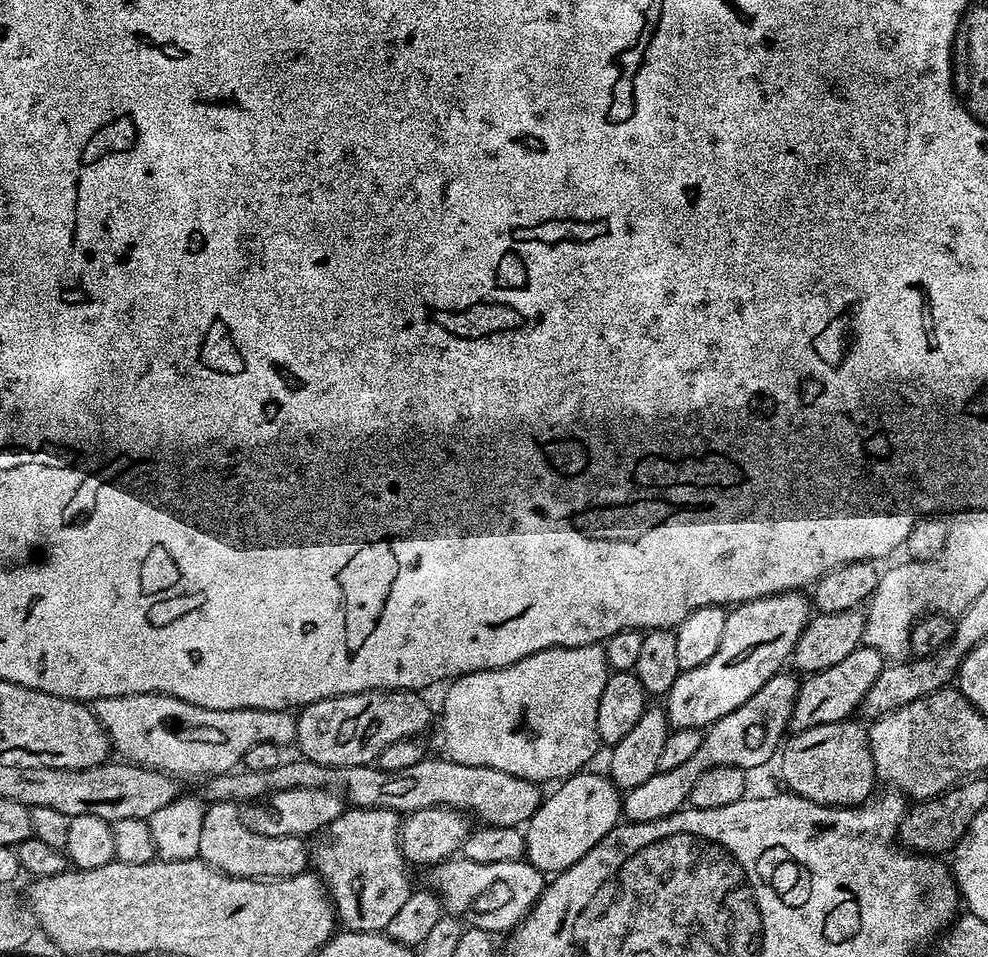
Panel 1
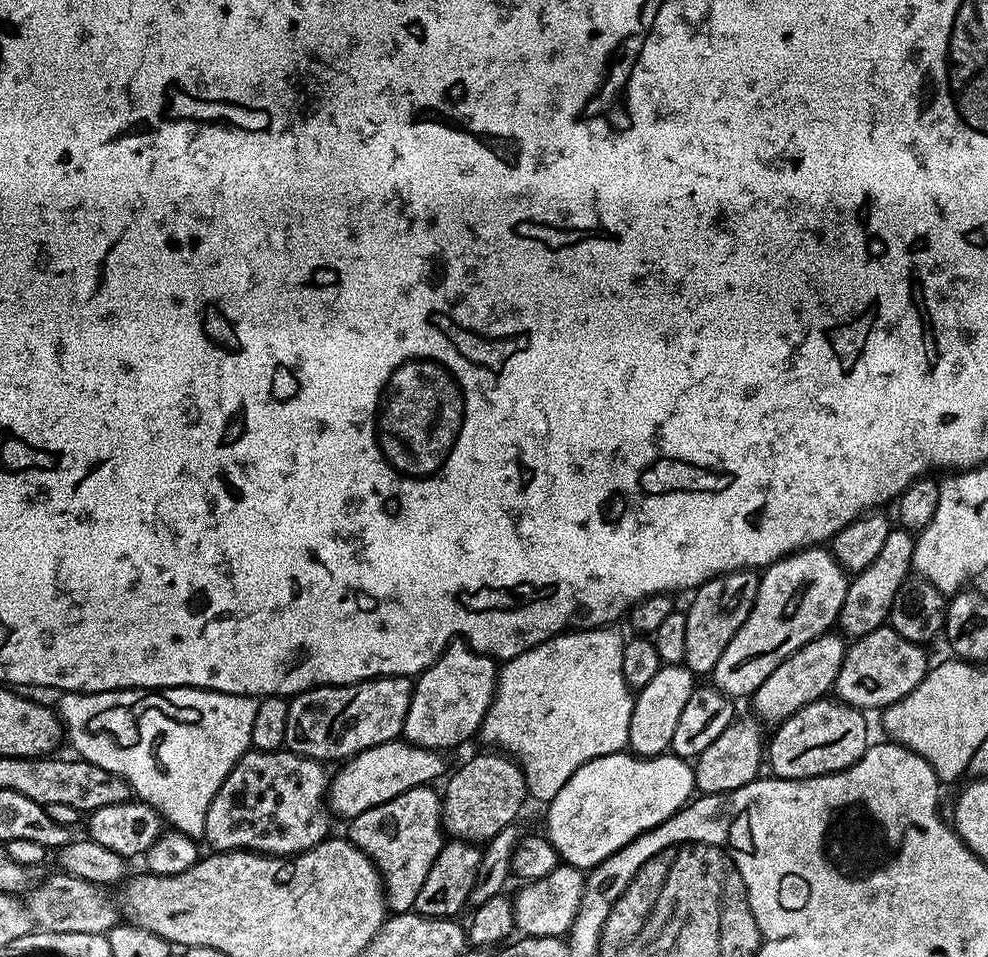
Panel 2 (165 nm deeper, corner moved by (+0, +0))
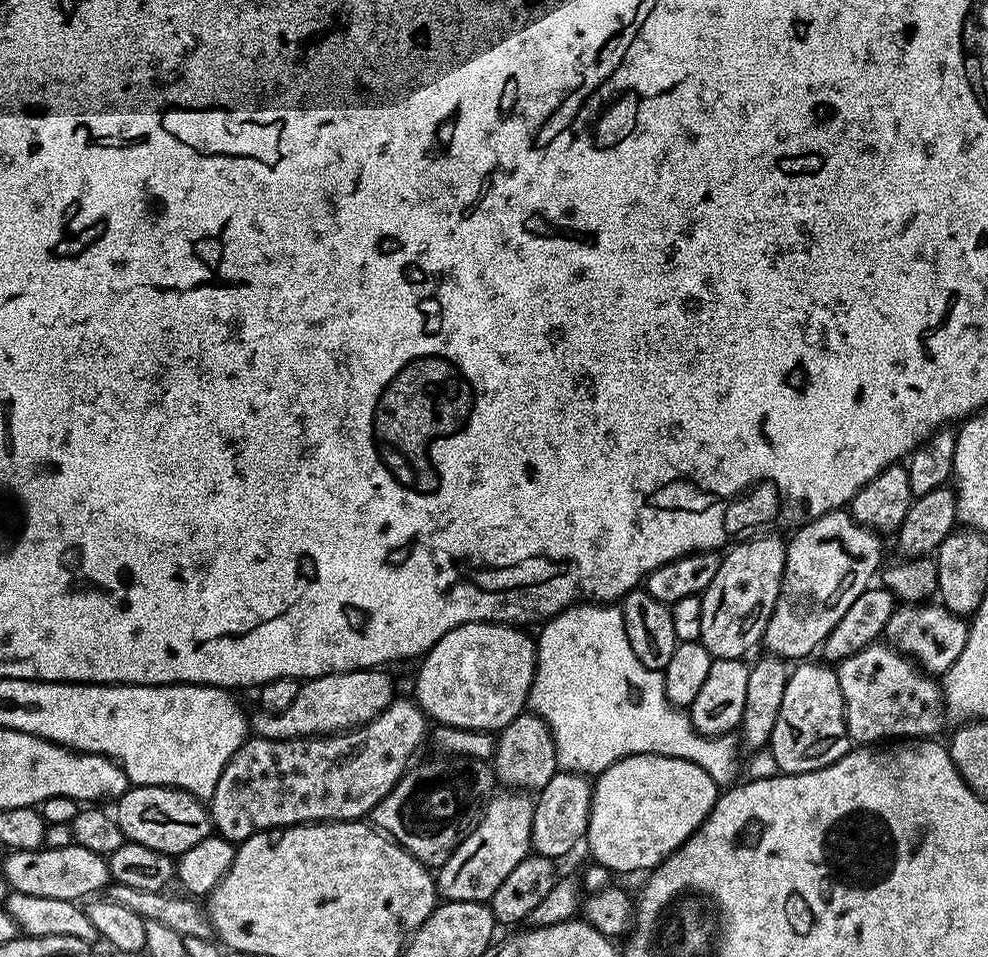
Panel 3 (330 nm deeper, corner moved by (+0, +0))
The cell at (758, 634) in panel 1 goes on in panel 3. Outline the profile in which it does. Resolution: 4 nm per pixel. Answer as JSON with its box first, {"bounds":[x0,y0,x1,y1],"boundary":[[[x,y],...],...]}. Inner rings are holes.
{"bounds":[762,510,881,662],"boundary":[[[848,510],[828,512],[825,516],[795,529],[791,536],[792,541],[789,539],[786,544],[786,566],[782,574],[778,602],[774,606],[774,614],[770,614],[762,644],[763,647],[768,647],[765,649],[771,655],[778,656],[785,662],[800,662],[811,657],[808,655],[823,645],[834,626],[838,626],[842,614],[846,614],[846,610],[854,606],[854,598],[858,598],[858,594],[865,592],[873,583],[872,575],[881,571],[881,537],[858,523]]]}

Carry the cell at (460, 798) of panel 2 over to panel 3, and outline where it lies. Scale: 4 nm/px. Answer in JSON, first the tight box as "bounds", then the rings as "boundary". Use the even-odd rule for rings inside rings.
{"bounds":[490,710,560,790],"boundary":[[[530,710],[520,713],[514,722],[501,728],[496,736],[496,752],[490,761],[494,776],[512,790],[539,790],[554,778],[560,768],[556,757],[556,747],[550,726],[541,716],[535,716]]]}

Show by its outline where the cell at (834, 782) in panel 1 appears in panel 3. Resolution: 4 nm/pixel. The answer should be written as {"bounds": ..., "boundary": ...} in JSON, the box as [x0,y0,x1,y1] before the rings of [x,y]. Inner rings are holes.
{"bounds":[770,662,850,776],"boundary":[[[812,662],[797,663],[788,673],[786,694],[782,694],[778,722],[774,722],[770,741],[777,769],[789,776],[822,770],[850,750],[842,686],[838,686],[836,668],[824,662],[808,663]]]}

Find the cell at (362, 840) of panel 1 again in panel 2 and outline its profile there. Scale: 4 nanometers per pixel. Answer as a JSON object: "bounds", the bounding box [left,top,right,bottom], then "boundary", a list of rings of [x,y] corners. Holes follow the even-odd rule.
{"bounds":[347,786,446,913],"boundary":[[[425,786],[406,790],[382,806],[358,814],[347,825],[347,839],[372,859],[382,877],[384,898],[393,913],[410,912],[416,907],[418,890],[434,866],[434,858],[444,849],[446,833],[442,827],[442,796],[435,787]]]}

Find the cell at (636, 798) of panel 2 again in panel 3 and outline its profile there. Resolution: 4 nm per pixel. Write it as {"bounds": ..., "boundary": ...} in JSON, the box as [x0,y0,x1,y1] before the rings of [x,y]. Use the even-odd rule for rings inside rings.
{"bounds":[586,756,718,874],"boundary":[[[627,756],[616,760],[605,772],[595,777],[592,785],[592,805],[588,819],[586,845],[592,851],[592,860],[606,867],[612,874],[618,872],[647,873],[659,868],[671,852],[678,850],[702,826],[710,814],[718,795],[718,786],[694,762],[669,756]]]}

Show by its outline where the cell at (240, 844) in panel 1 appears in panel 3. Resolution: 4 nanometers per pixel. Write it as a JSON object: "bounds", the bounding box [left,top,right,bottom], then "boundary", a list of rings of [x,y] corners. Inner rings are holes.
{"bounds":[210,699,430,842],"boundary":[[[393,699],[391,704],[386,706],[370,722],[360,725],[358,728],[349,728],[347,732],[337,732],[331,736],[297,736],[294,740],[271,740],[265,736],[256,736],[245,740],[243,746],[230,758],[228,765],[222,770],[218,778],[218,786],[214,786],[214,794],[210,801],[210,811],[212,814],[212,827],[225,840],[239,842],[250,838],[259,832],[270,832],[273,828],[292,828],[296,824],[323,824],[334,820],[359,820],[363,821],[394,790],[394,786],[404,773],[408,771],[413,763],[412,755],[420,748],[420,743],[425,743],[430,732],[430,721],[424,712],[416,705],[415,699],[400,700]]]}

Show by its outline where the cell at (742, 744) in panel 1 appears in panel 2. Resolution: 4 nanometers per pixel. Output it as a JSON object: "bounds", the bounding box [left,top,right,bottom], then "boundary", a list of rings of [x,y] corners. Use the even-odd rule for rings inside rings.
{"bounds":[750,635,846,726],"boundary":[[[832,635],[816,636],[806,642],[806,646],[790,654],[790,658],[786,658],[786,662],[782,662],[782,666],[778,666],[778,670],[774,670],[774,674],[770,674],[770,678],[766,678],[766,682],[752,693],[750,703],[756,707],[755,715],[765,725],[779,726],[783,720],[802,710],[802,706],[825,699],[835,689],[836,679],[842,670],[846,640],[843,635]]]}

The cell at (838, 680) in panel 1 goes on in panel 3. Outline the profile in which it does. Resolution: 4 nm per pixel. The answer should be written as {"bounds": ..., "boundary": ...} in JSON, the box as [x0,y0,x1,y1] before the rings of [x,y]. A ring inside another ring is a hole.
{"bounds":[883,602,968,678],"boundary":[[[939,602],[901,603],[890,614],[883,639],[896,651],[916,661],[929,676],[940,678],[950,670],[950,666],[954,666],[954,662],[958,662],[958,654],[962,654],[966,646],[968,625],[965,617],[946,610]]]}

